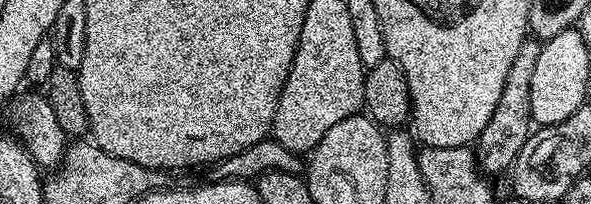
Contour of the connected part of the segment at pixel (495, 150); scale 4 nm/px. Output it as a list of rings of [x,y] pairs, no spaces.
[[[525,38],[518,50],[518,58],[514,58],[514,66],[510,66],[510,74],[506,74],[502,98],[498,98],[498,106],[494,106],[490,122],[486,122],[486,130],[482,130],[474,145],[476,166],[481,173],[507,173],[534,131],[534,121],[530,114],[530,77],[534,74],[534,65],[538,62],[539,53],[540,44],[535,39]]]

